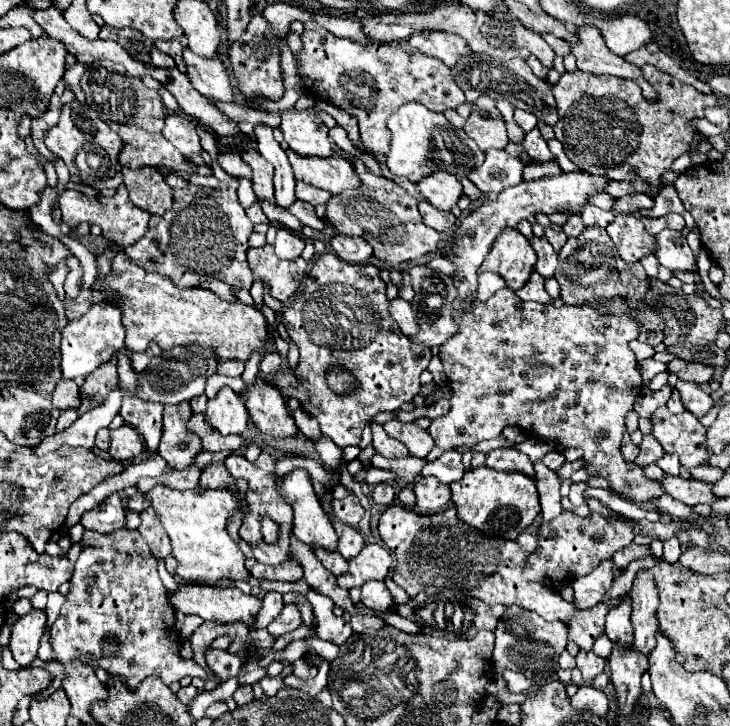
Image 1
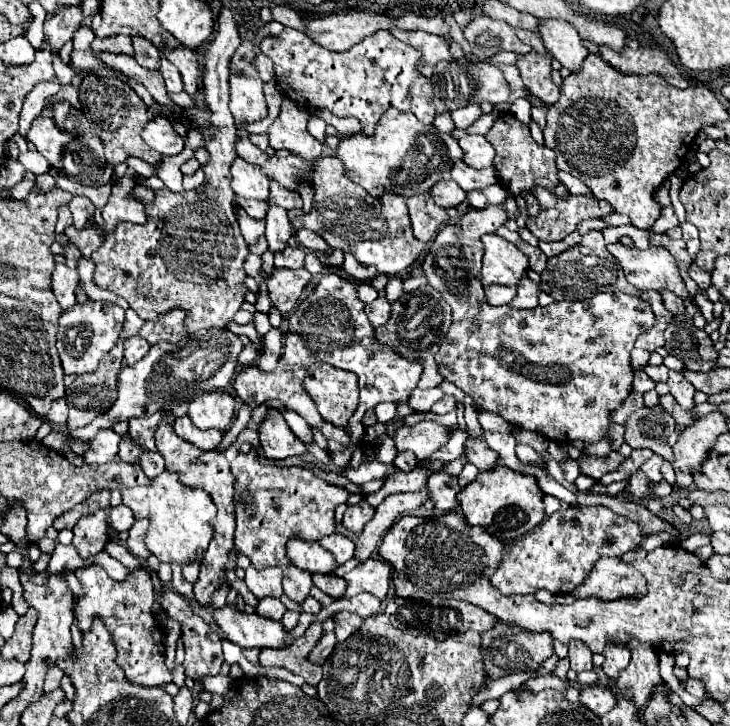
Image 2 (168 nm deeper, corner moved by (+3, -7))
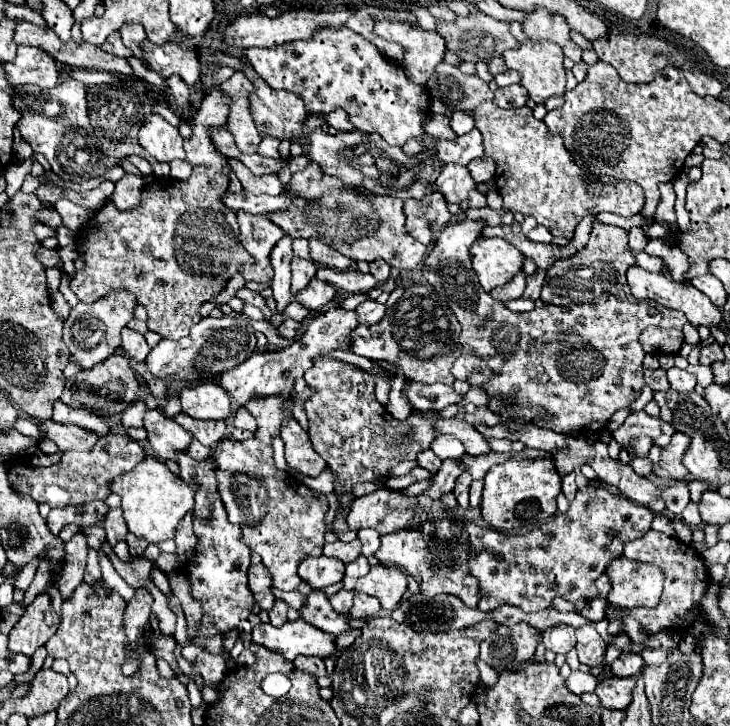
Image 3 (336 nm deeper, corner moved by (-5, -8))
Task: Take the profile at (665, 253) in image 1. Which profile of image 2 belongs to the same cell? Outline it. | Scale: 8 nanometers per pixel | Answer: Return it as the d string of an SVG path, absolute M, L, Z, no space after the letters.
M695 264L689 266L689 276L697 282L697 286L699 286L701 290L707 290L707 288L711 286L711 274L705 272L705 270L701 270L701 268L695 266Z

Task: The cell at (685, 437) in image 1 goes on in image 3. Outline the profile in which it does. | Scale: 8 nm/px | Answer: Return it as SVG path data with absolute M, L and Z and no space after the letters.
M635 411L625 419L625 423L619 429L613 431L613 439L621 447L629 447L629 443L639 435L647 435L651 439L657 439L663 435L661 423L663 423L661 417L647 415L645 411Z

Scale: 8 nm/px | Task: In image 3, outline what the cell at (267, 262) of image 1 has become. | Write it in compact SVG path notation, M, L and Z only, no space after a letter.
M313 277L313 281L309 281L309 285L303 291L293 295L293 301L301 303L305 309L319 311L319 309L327 307L335 297L337 297L337 293L335 293L333 285L323 283L317 277Z

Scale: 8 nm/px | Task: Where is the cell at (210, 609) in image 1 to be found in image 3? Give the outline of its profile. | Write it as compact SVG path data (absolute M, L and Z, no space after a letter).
M303 619L287 621L281 627L259 623L253 627L253 643L281 653L289 661L293 661L297 655L315 655L325 659L337 653L335 637Z

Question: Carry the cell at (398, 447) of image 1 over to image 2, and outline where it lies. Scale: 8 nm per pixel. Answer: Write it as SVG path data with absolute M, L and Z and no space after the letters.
M399 452L393 464L403 472L411 472L411 470L417 468L419 460L417 460L417 456L413 456L413 452Z

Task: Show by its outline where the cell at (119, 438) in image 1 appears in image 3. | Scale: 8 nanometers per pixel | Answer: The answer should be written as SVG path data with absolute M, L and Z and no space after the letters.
M41 421L39 425L47 433L47 437L57 443L57 447L61 451L91 453L93 445L101 439L97 433L87 431L87 429L79 429L79 427L73 427L73 425L57 425L53 421Z

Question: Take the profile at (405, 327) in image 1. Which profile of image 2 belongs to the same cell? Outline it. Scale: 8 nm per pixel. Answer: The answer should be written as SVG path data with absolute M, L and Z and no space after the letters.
M377 298L365 306L365 314L369 316L369 322L373 326L383 326L389 320L389 310L391 310L391 302L387 298Z

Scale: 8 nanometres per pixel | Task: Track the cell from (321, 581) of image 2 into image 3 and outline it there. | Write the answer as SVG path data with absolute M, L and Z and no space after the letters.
M341 589L341 591L337 591L337 593L333 593L333 595L329 597L329 603L331 603L331 607L333 607L337 613L349 613L351 603L353 603L353 591Z

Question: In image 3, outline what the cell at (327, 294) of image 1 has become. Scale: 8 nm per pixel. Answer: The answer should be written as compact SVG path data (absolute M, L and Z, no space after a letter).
M335 305L327 311L319 311L319 313L315 313L315 317L311 317L305 323L307 329L303 331L301 339L297 339L293 345L289 345L281 351L253 353L253 357L249 357L241 365L215 375L215 381L223 389L227 389L233 405L237 405L237 407L245 407L253 397L279 395L279 397L291 399L293 391L295 391L295 379L303 377L303 373L307 369L311 369L315 357L333 353L337 349L351 351L351 333L357 329L357 325L359 325L359 319L357 319L355 309L343 309L343 307Z

